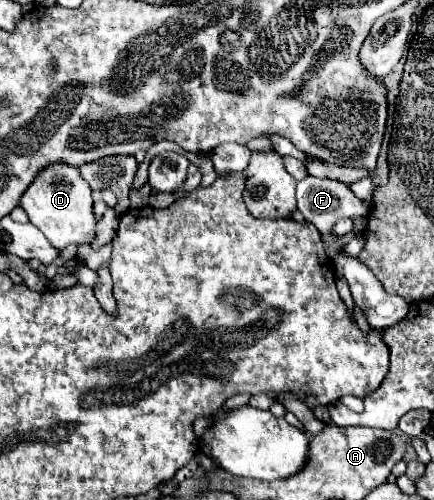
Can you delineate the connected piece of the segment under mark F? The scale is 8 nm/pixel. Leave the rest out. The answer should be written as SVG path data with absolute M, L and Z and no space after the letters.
M306 176L296 186L296 208L302 212L302 216L312 222L322 234L328 234L332 228L332 222L336 218L362 218L368 216L368 206L354 196L354 192L348 188L348 184L340 180L330 178L312 178Z

